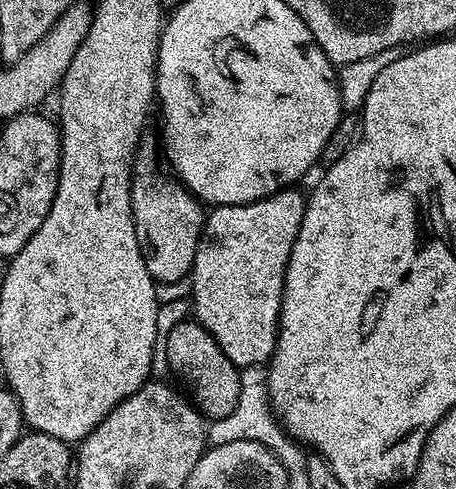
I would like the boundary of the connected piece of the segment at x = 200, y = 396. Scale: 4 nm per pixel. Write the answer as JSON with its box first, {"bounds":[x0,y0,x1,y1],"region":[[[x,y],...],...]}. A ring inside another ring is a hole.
{"bounds":[162,319,241,421],"region":[[[185,319],[165,334],[162,346],[171,374],[186,383],[187,392],[201,416],[213,421],[234,412],[240,397],[241,370],[235,366],[235,360],[218,347],[217,341],[204,327],[194,319]]]}

